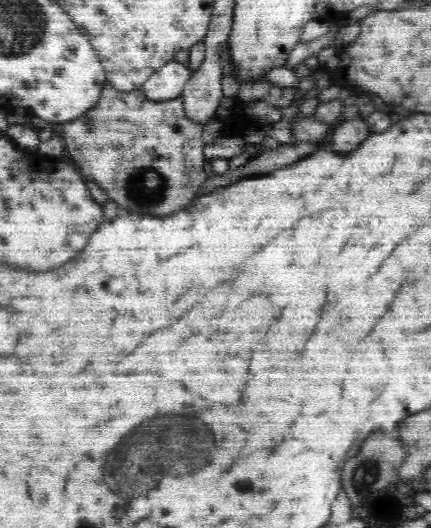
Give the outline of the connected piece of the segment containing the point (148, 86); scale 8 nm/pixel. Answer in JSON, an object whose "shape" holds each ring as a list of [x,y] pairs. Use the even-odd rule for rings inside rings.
{"shape":[[[171,60],[148,77],[141,89],[151,101],[167,102],[181,97],[191,75],[192,70],[188,66]]]}

